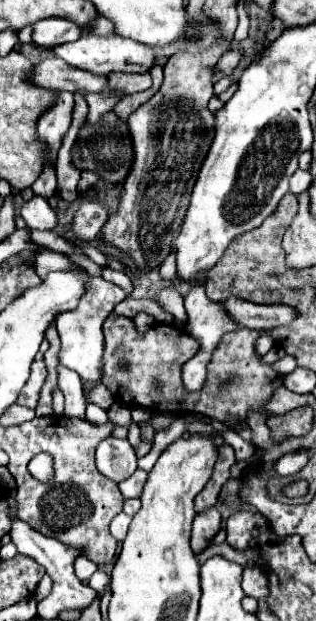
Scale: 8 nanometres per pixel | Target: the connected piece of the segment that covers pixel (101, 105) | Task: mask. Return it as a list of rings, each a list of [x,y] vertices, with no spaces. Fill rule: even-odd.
[[[87,95],[85,97],[87,105],[89,105],[89,115],[87,115],[87,123],[95,123],[97,119],[101,119],[101,115],[105,115],[107,111],[111,111],[111,107],[117,105],[119,97],[111,97],[111,99],[103,99],[103,95]]]

